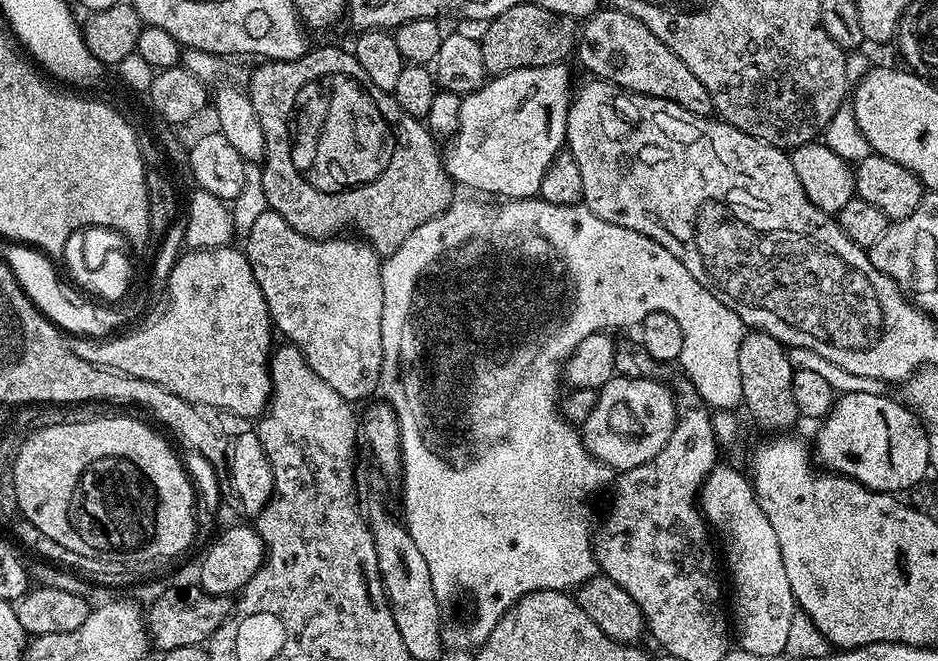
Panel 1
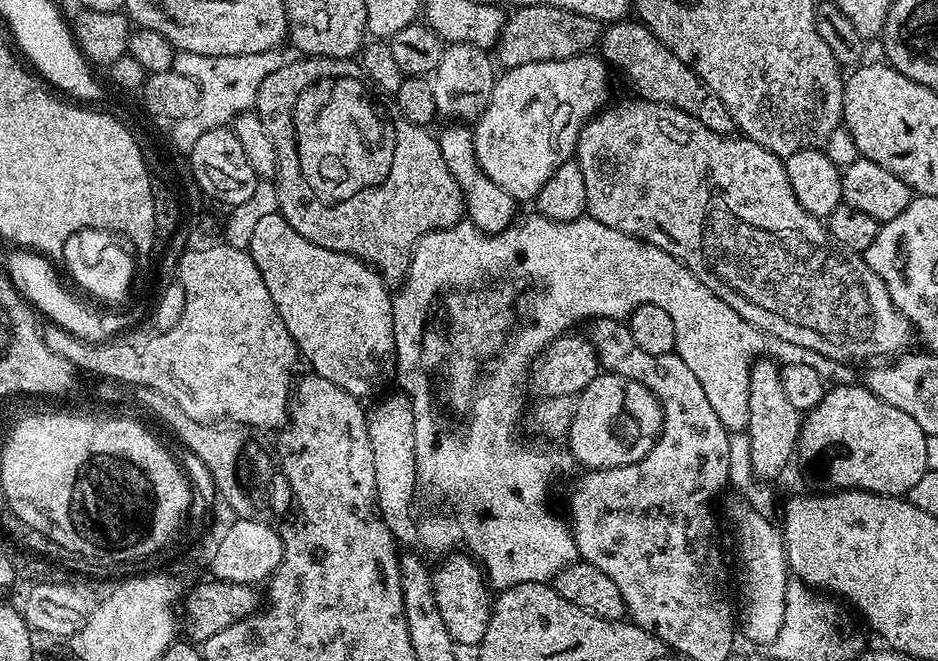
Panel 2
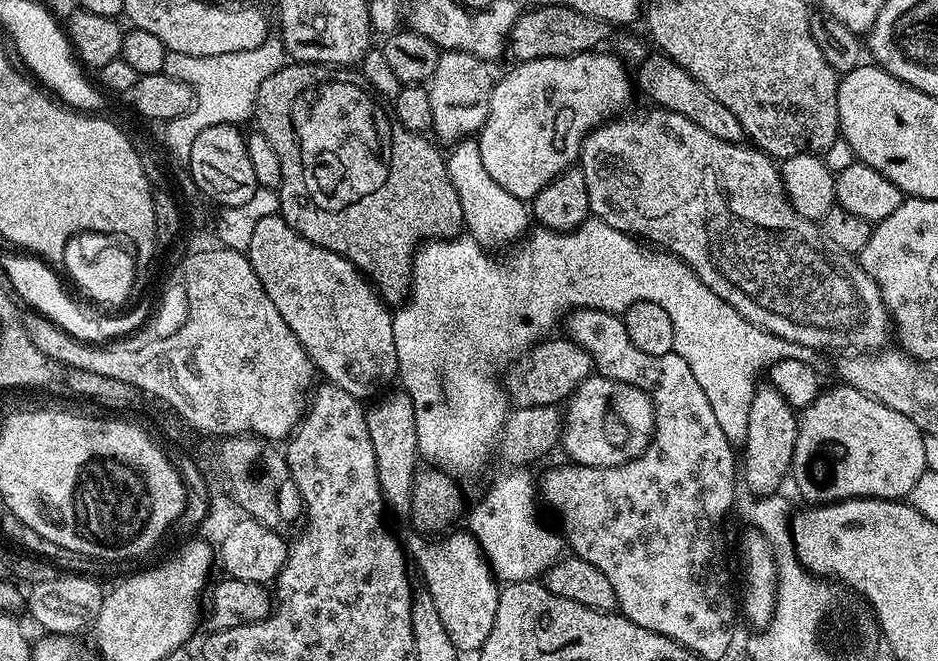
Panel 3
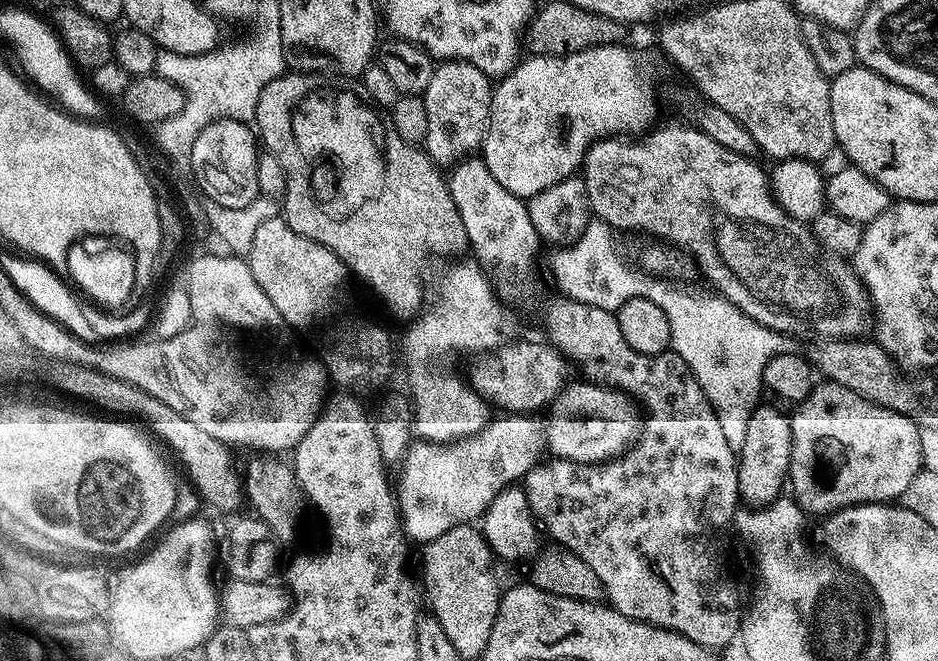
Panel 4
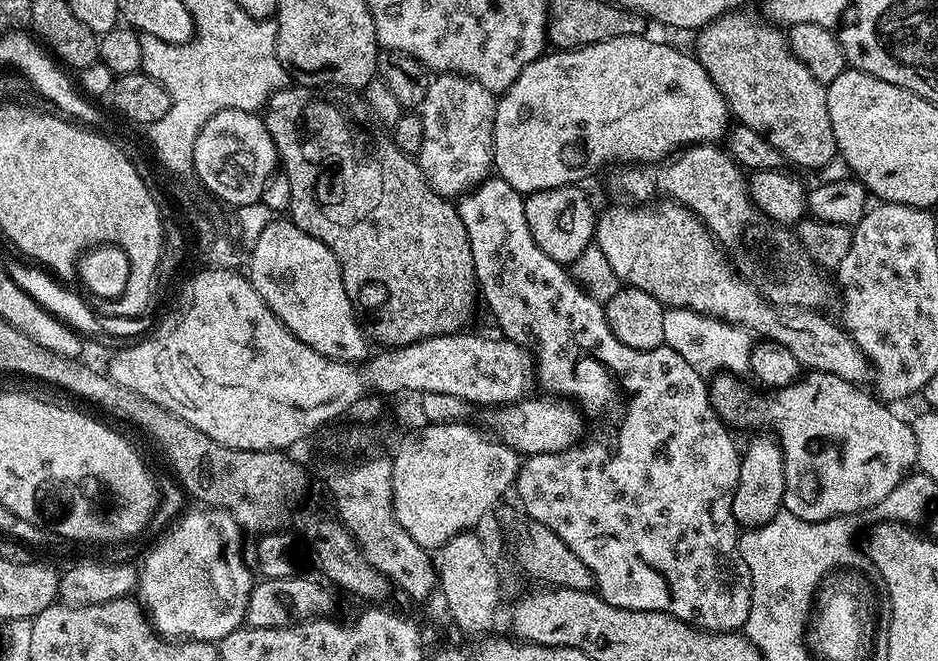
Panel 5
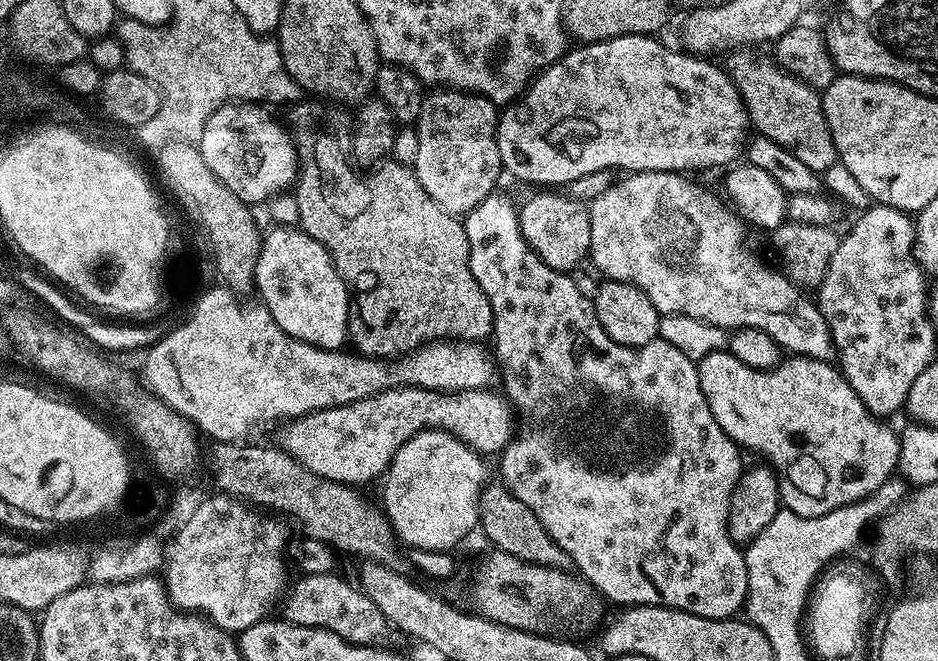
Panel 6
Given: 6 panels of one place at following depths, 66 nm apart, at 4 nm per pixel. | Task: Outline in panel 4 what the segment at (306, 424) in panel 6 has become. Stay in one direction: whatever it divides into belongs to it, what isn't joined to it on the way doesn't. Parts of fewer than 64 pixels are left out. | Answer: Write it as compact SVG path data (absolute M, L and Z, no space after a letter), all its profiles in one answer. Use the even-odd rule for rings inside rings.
M595 382L583 383L565 383L547 409L548 420L543 421L546 448L553 457L561 460L573 460L579 464L603 464L606 460L615 460L616 457L623 456L635 444L642 427L642 416L627 392Z

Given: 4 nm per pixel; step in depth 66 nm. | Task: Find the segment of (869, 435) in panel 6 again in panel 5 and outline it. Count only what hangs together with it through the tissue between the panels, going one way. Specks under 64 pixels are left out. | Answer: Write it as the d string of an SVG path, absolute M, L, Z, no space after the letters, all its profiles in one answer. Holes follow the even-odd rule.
M809 371L803 378L788 384L785 388L778 388L764 394L768 396L762 397L761 400L756 396L747 396L740 385L732 384L728 380L731 379L718 374L711 377L712 407L716 409L716 415L724 421L725 425L733 426L732 424L737 424L740 428L767 430L780 443L780 449L784 455L784 503L782 508L783 511L794 514L794 518L802 518L806 522L818 522L819 520L829 520L832 516L856 516L857 514L867 513L868 509L873 508L878 502L882 502L882 498L886 498L886 494L890 494L890 490L894 490L894 486L898 486L900 479L909 475L910 469L917 463L915 436L912 433L911 423L907 419L904 421L902 417L895 416L888 409L891 407L877 399L871 391L868 391L869 393L863 392L865 390L863 387L846 382L834 374Z

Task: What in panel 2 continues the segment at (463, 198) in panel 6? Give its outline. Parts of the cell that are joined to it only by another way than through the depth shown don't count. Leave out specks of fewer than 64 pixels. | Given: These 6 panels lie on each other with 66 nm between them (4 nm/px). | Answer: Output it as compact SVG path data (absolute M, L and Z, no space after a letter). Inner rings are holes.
M448 44L435 72L430 76L437 113L441 117L449 116L447 119L452 122L475 121L482 115L492 97L498 79L495 67L497 65L493 57L483 48L473 44Z

